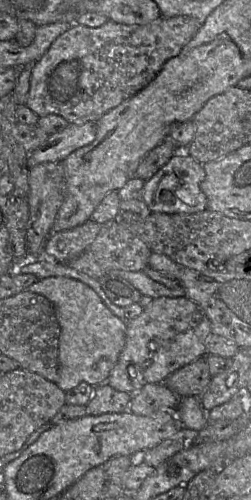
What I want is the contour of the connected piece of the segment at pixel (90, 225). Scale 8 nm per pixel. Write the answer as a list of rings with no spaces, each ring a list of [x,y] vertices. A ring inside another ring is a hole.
[[[91,219],[69,230],[52,232],[44,246],[44,253],[61,263],[77,258],[94,241],[101,224]]]

